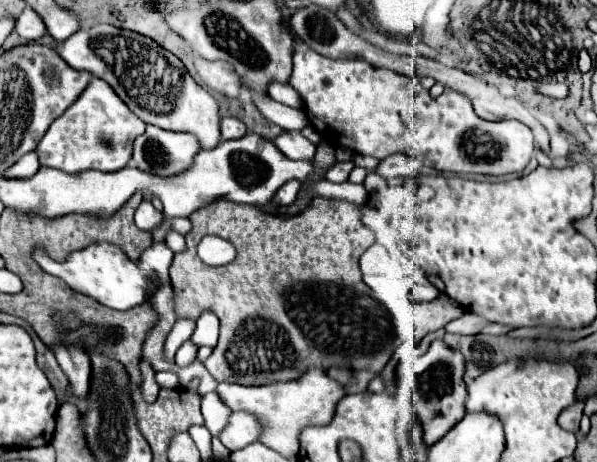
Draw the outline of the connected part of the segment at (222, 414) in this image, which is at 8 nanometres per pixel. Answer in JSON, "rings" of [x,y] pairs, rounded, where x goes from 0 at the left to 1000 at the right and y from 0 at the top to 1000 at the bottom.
{"rings":[[[363,848],[343,853],[340,857],[340,905],[343,905],[343,922],[353,931],[357,944],[370,939],[370,931],[380,922],[380,909],[387,900],[387,883],[370,866],[370,857]]]}

